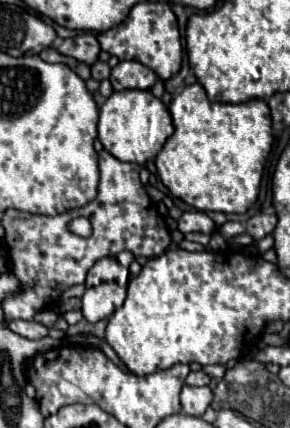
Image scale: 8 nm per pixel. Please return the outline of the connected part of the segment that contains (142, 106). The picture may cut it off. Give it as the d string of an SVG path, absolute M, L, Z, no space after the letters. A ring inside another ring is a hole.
M125 89L125 91L115 91L103 103L99 111L97 129L99 129L99 141L113 157L143 165L161 151L163 143L173 133L173 123L169 109L151 91Z

